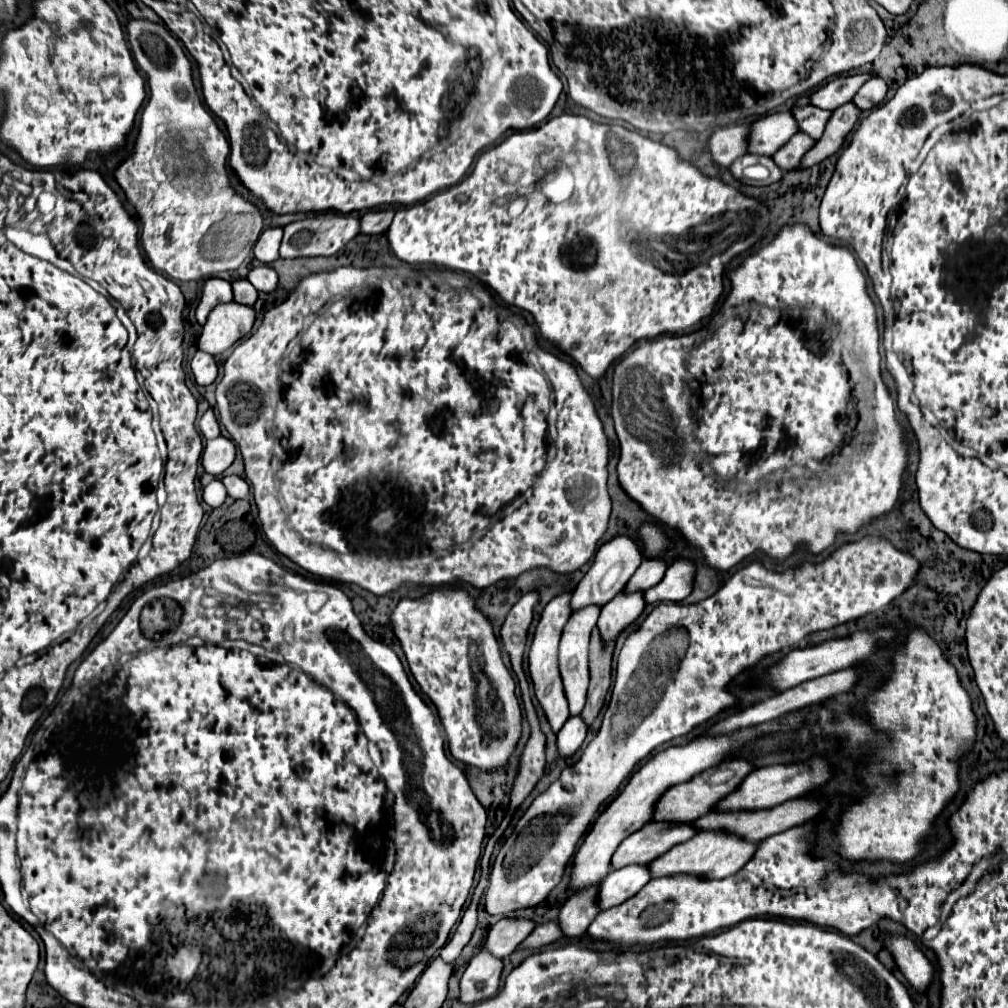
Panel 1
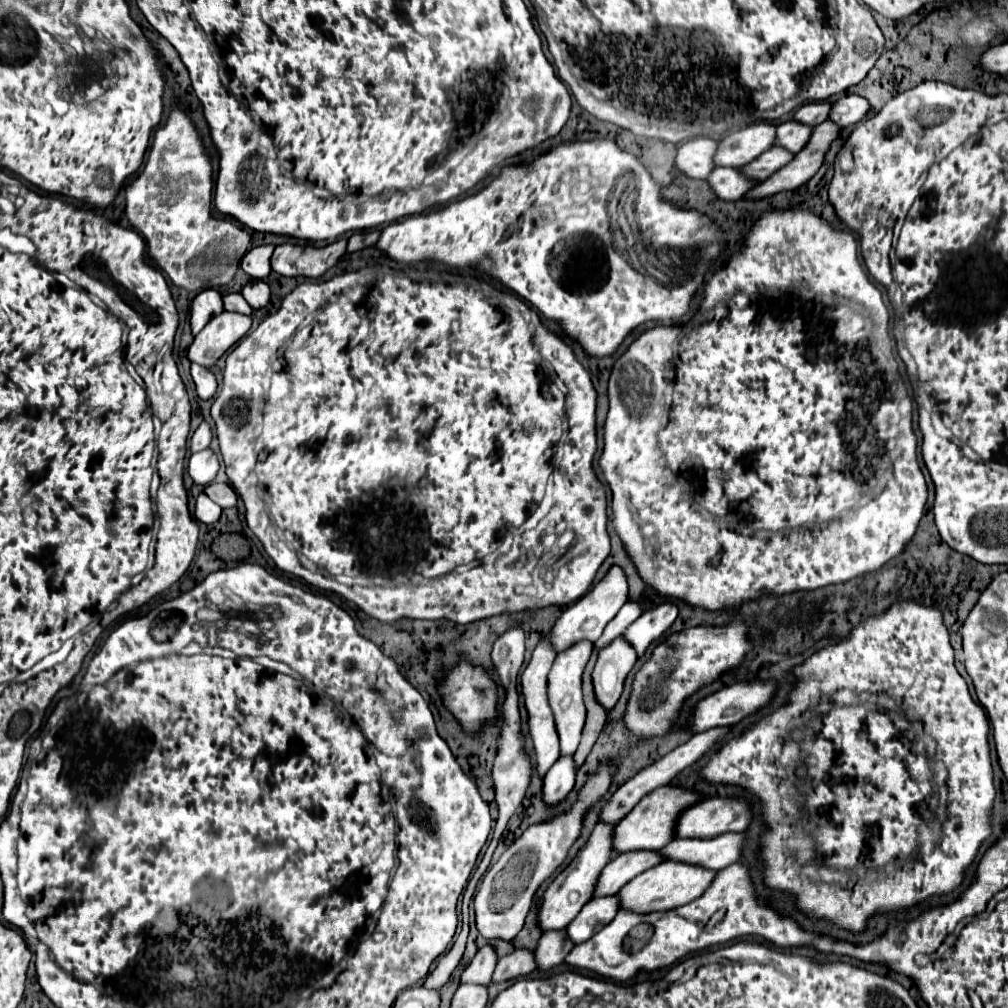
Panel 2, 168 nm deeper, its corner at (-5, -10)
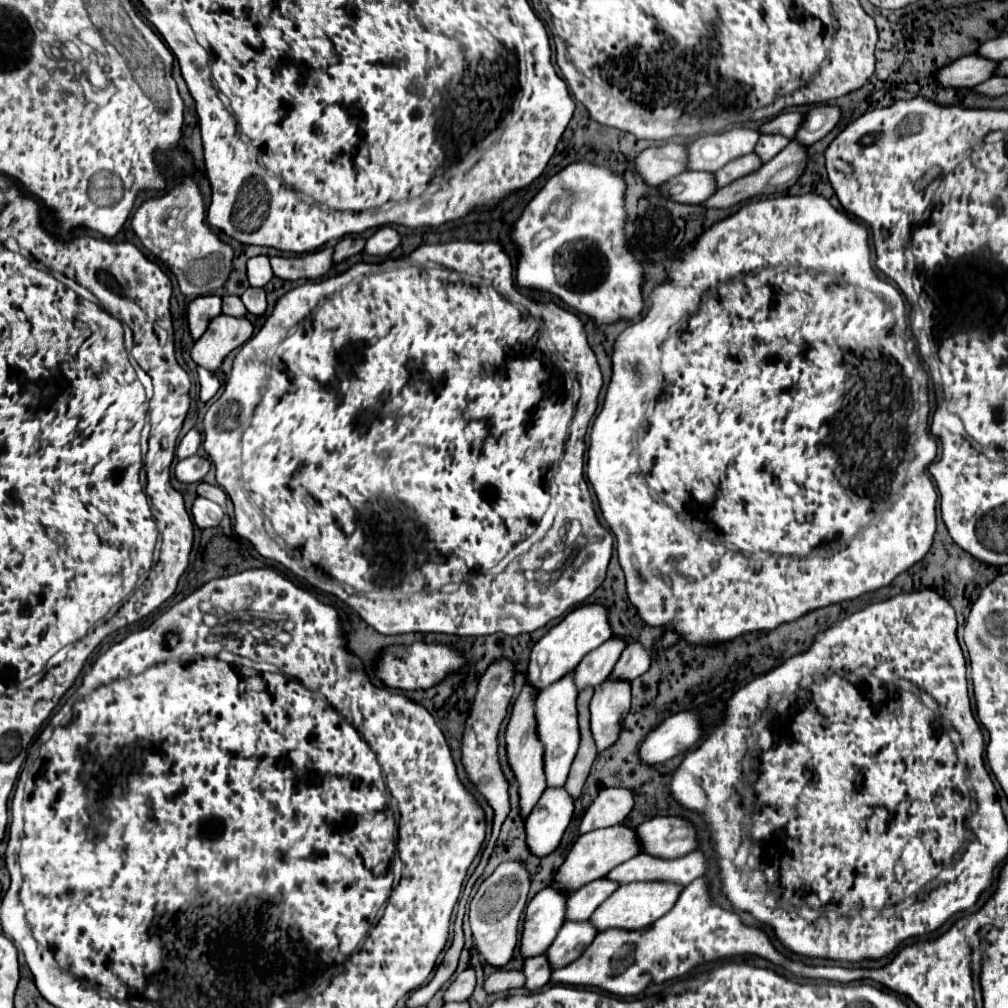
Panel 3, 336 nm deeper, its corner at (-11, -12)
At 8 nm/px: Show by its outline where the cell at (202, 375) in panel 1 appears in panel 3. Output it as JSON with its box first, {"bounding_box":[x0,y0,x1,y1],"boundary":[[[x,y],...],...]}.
{"bounding_box":[198,367,220,401],"boundary":[[[198,367],[198,379],[200,379],[200,399],[202,401],[210,401],[218,389],[220,389],[220,381],[216,379],[216,375],[204,367]]]}

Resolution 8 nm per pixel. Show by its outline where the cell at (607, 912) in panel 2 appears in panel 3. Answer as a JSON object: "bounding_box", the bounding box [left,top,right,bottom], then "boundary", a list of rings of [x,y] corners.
{"bounding_box":[548,921,596,969],"boundary":[[[566,921],[560,929],[556,941],[548,949],[548,959],[552,963],[552,969],[560,969],[568,963],[572,963],[576,957],[584,953],[584,949],[594,941],[596,927],[590,921]]]}

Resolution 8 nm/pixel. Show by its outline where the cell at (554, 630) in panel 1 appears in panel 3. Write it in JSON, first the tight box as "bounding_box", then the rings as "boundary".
{"bounding_box":[506,683,546,815],"boundary":[[[526,683],[522,693],[518,695],[514,709],[512,709],[512,717],[506,729],[506,749],[508,749],[508,761],[510,767],[520,783],[520,807],[522,807],[522,815],[530,815],[530,811],[534,809],[534,805],[538,803],[542,791],[546,789],[546,771],[544,771],[544,745],[540,743],[540,735],[538,735],[538,723],[536,723],[536,689]]]}

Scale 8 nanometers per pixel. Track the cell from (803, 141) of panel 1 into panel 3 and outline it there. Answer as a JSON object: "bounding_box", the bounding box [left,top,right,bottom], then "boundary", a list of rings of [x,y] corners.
{"bounding_box":[714,153,764,187],"boundary":[[[758,153],[744,155],[744,157],[740,157],[740,159],[724,165],[720,171],[714,173],[716,181],[718,181],[718,187],[724,187],[724,185],[728,185],[728,183],[732,183],[732,181],[736,181],[740,177],[746,177],[752,171],[758,171],[762,165],[764,165],[764,161],[760,159]]]}

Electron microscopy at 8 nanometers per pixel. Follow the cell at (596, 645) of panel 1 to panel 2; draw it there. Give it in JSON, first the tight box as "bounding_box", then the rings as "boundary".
{"bounding_box":[574,653,606,769],"boundary":[[[596,653],[590,657],[584,673],[582,673],[582,693],[584,693],[584,705],[586,705],[586,723],[584,723],[584,731],[582,731],[582,741],[578,751],[574,753],[574,763],[576,769],[582,767],[582,763],[586,761],[586,757],[592,751],[592,745],[596,743],[604,721],[606,721],[606,709],[602,709],[602,705],[596,703],[594,699],[594,689],[592,689],[592,669],[596,663]]]}

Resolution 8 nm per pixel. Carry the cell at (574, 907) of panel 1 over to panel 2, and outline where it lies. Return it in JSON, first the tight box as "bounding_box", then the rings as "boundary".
{"bounding_box":[534,931,574,971],"boundary":[[[548,931],[540,937],[534,949],[534,961],[538,961],[538,971],[548,971],[564,961],[574,945],[568,941],[564,931]]]}

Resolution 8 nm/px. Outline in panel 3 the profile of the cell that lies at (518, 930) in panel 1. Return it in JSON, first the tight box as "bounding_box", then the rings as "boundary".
{"bounding_box":[444,969,476,1003],"boundary":[[[466,969],[448,987],[448,991],[444,993],[444,1001],[446,1003],[448,1001],[464,1001],[464,999],[468,999],[472,995],[474,987],[476,987],[476,971],[474,969]]]}

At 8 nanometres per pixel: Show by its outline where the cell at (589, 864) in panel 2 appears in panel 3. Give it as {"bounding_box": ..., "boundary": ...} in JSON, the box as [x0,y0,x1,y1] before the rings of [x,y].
{"bounding_box":[522,885,570,957],"boundary":[[[554,885],[542,889],[526,907],[522,955],[534,957],[548,951],[566,921],[566,905],[570,895]]]}

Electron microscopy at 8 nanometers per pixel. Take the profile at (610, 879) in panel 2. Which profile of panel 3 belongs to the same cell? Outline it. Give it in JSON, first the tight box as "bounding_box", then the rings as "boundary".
{"bounding_box":[568,877,620,921],"boundary":[[[600,877],[596,881],[580,887],[578,891],[574,891],[568,901],[568,921],[590,919],[592,913],[596,911],[596,907],[600,907],[618,887],[620,887],[620,883]]]}

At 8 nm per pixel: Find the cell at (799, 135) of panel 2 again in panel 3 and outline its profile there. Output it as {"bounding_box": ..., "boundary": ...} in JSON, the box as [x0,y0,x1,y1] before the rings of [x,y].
{"bounding_box":[756,135,790,161],"boundary":[[[762,135],[762,137],[760,137],[760,143],[756,145],[756,153],[758,153],[762,159],[770,161],[770,159],[776,157],[788,143],[790,143],[790,139],[786,139],[784,135]]]}

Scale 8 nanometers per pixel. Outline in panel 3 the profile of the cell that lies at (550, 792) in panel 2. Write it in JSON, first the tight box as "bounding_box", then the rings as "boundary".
{"bounding_box":[526,787,574,857],"boundary":[[[548,787],[526,819],[526,843],[538,857],[552,853],[574,813],[574,799],[564,787]]]}

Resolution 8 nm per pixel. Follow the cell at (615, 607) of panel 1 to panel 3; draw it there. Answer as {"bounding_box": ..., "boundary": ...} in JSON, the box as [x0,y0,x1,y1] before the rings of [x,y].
{"bounding_box":[590,679,630,751],"boundary":[[[604,679],[594,689],[590,703],[592,713],[592,735],[598,751],[610,747],[620,733],[622,721],[630,709],[630,681],[626,679]]]}

